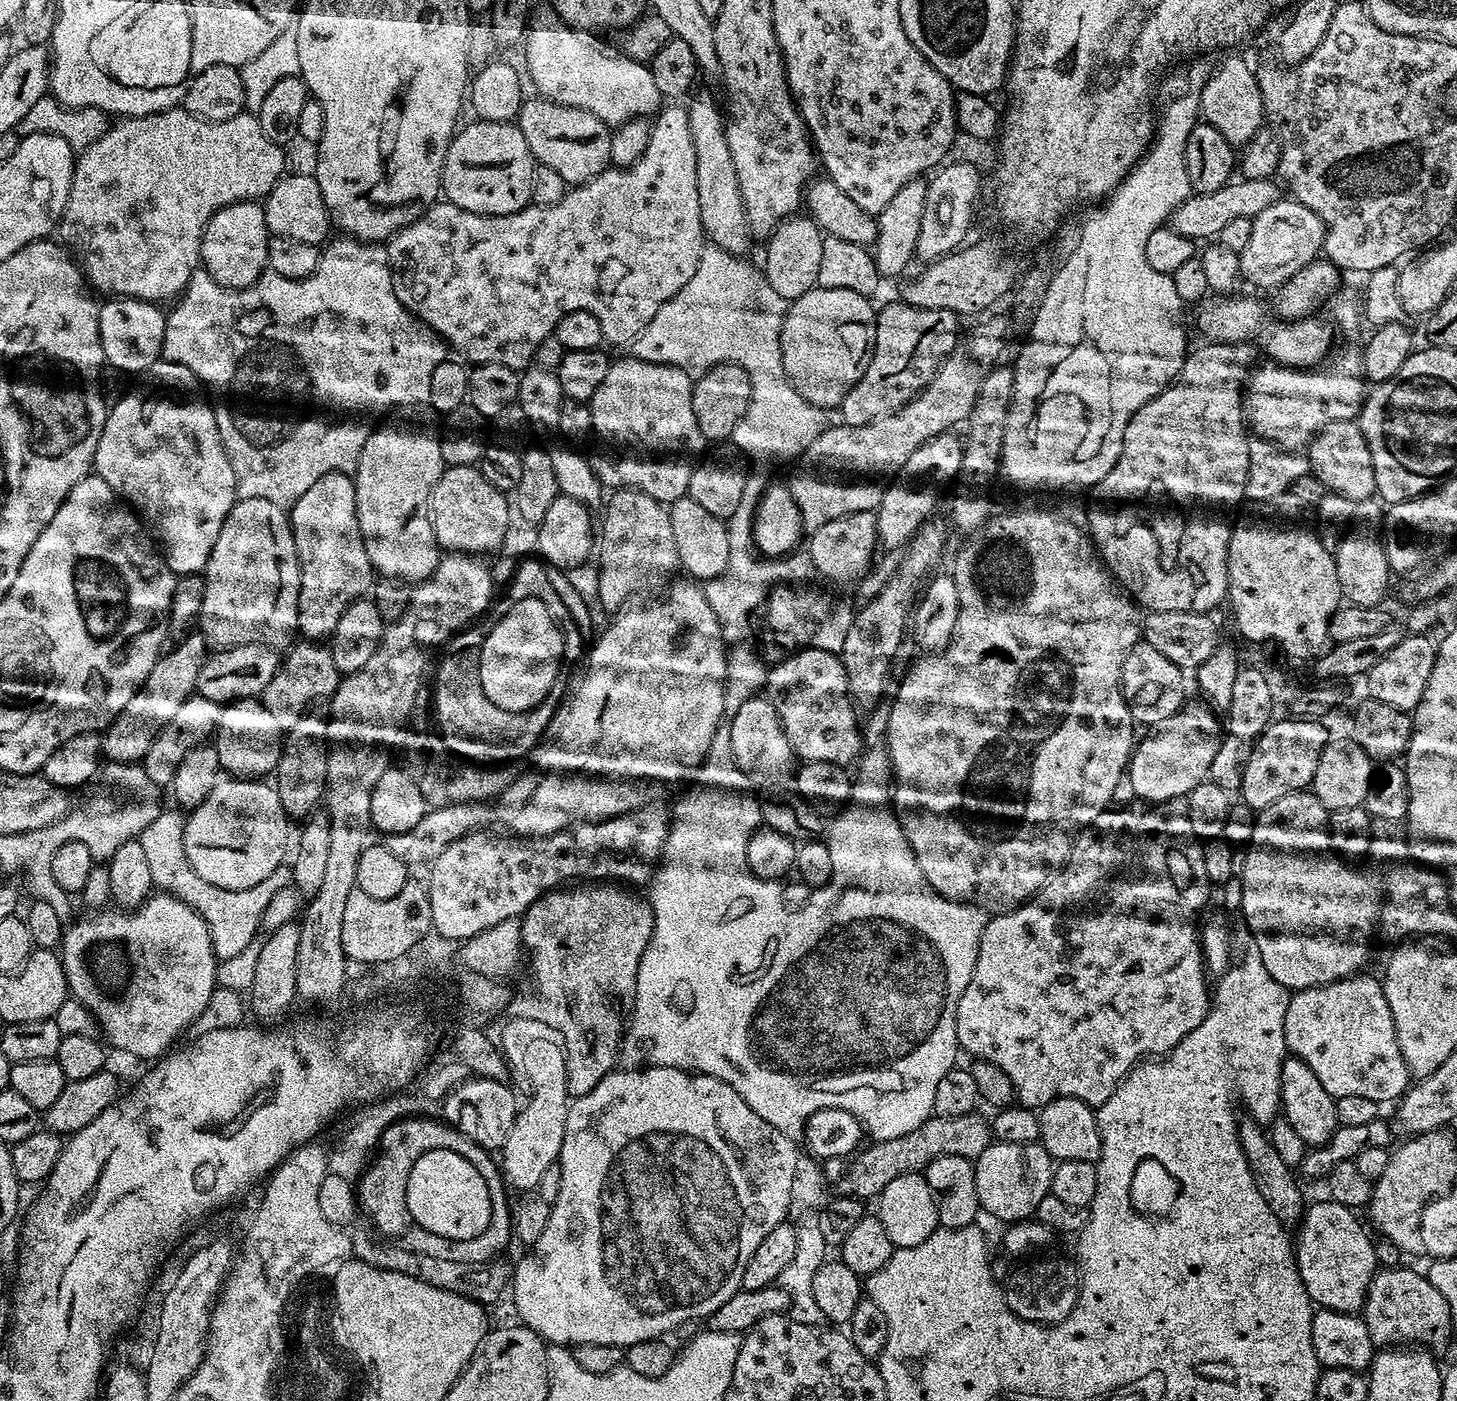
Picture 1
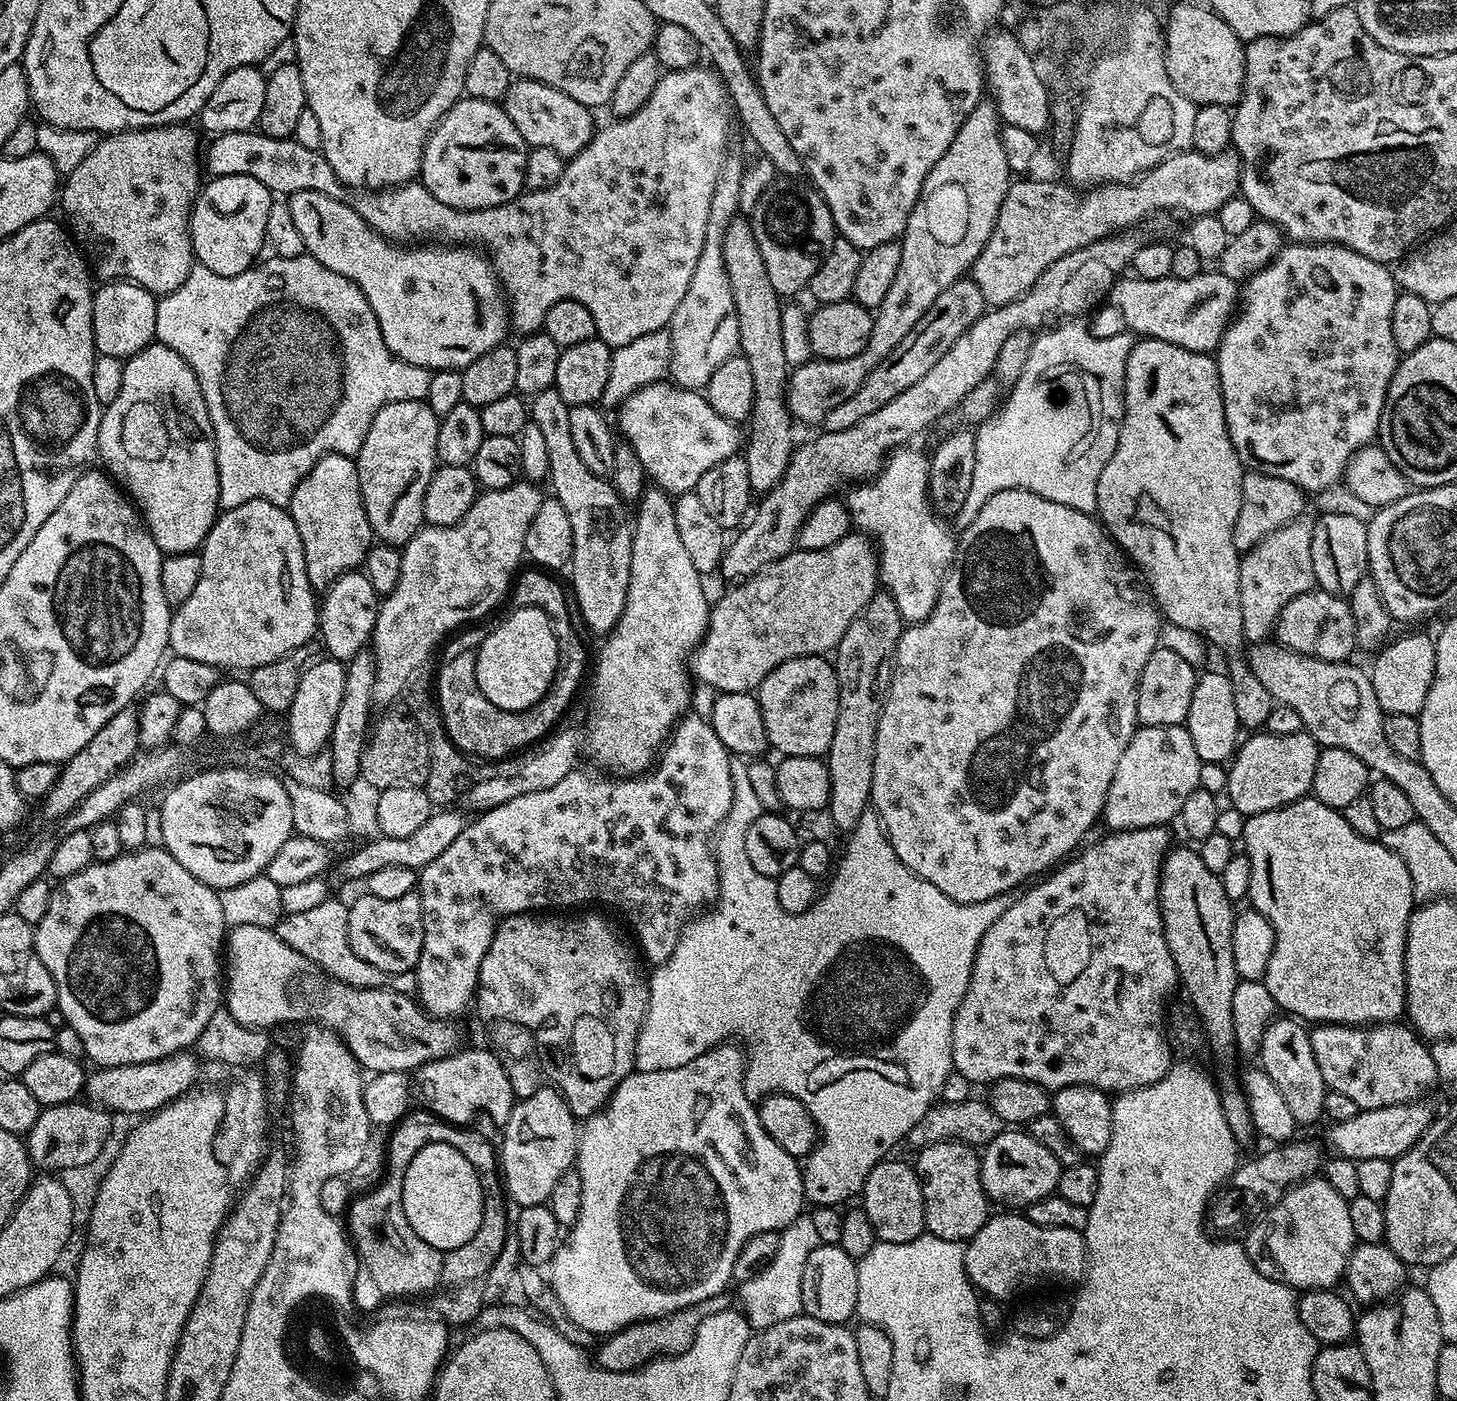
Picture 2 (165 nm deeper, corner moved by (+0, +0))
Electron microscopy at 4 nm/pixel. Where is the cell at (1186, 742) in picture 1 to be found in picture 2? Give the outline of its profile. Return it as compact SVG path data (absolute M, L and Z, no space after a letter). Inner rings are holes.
M1179 724L1137 727L1130 738L1130 746L1126 746L1118 761L1118 770L1114 770L1114 782L1110 782L1104 803L1103 823L1108 823L1109 829L1125 832L1175 821L1182 810L1182 802L1200 787L1201 767L1198 750L1194 750L1194 742L1190 742L1187 727Z

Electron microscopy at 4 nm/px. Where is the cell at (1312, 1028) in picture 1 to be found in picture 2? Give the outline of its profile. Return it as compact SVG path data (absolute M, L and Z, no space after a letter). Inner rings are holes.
M1389 1022L1371 1026L1318 1024L1309 1031L1308 1037L1310 1046L1314 1046L1318 1070L1322 1070L1328 1089L1351 1098L1362 1110L1419 1101L1438 1084L1431 1047L1407 1023Z

